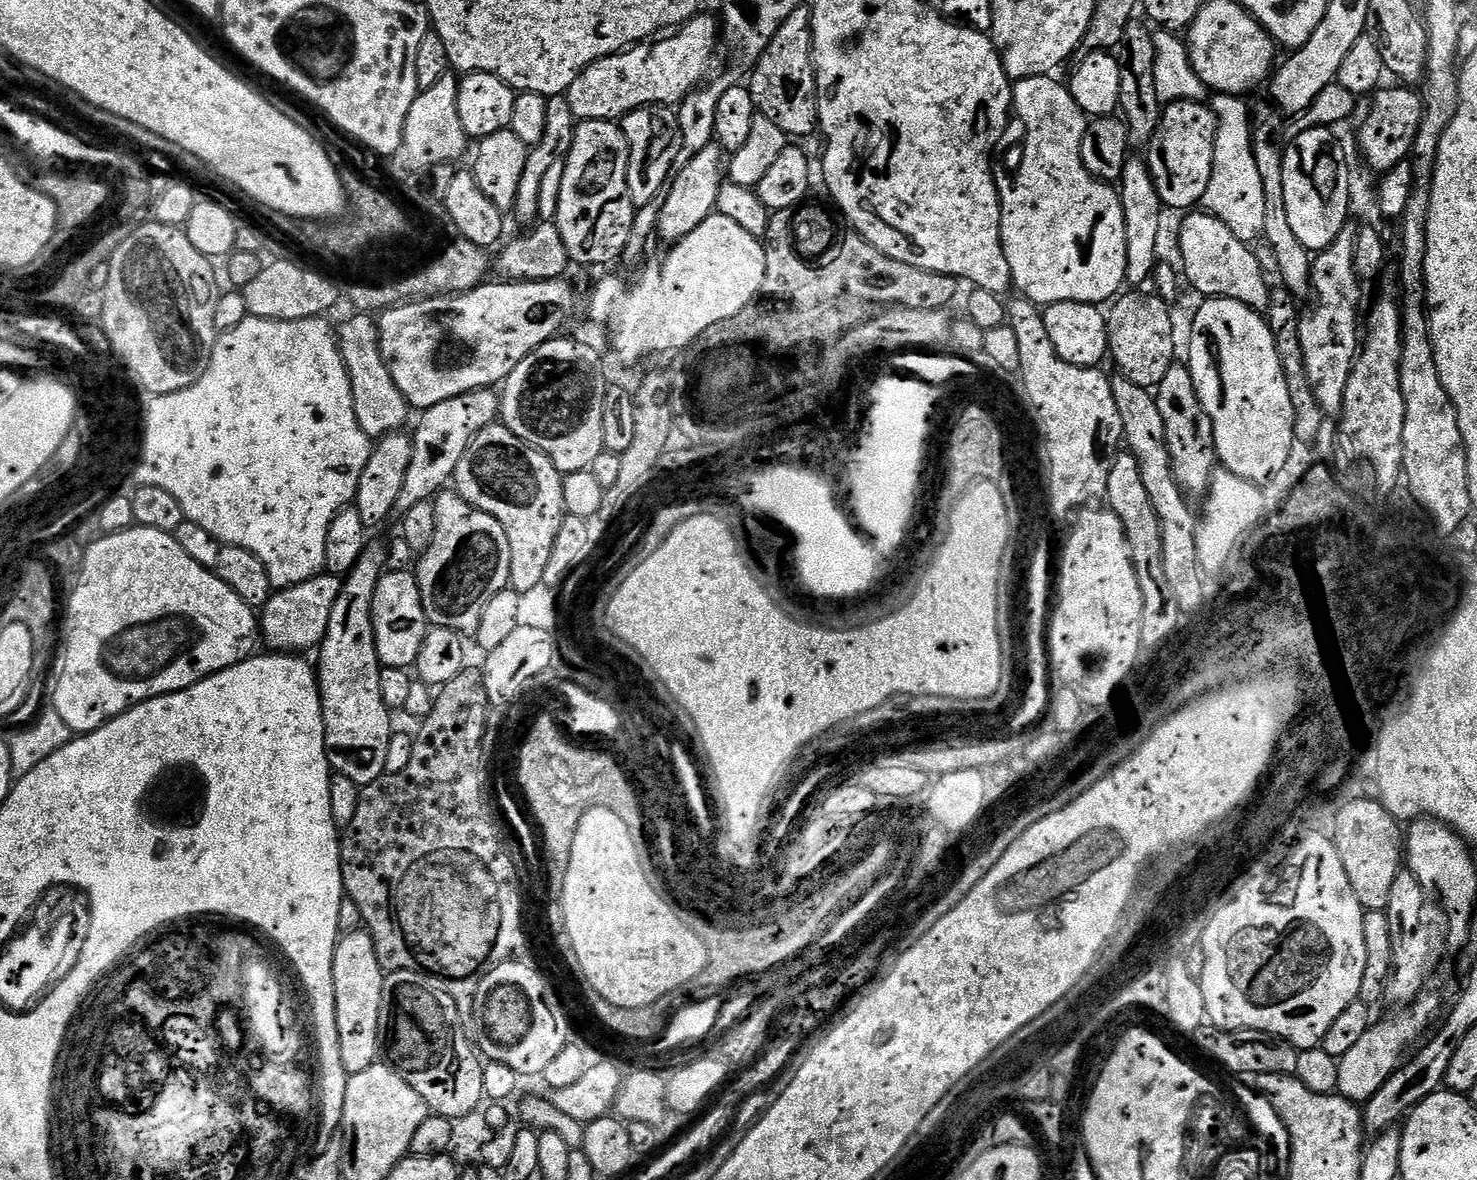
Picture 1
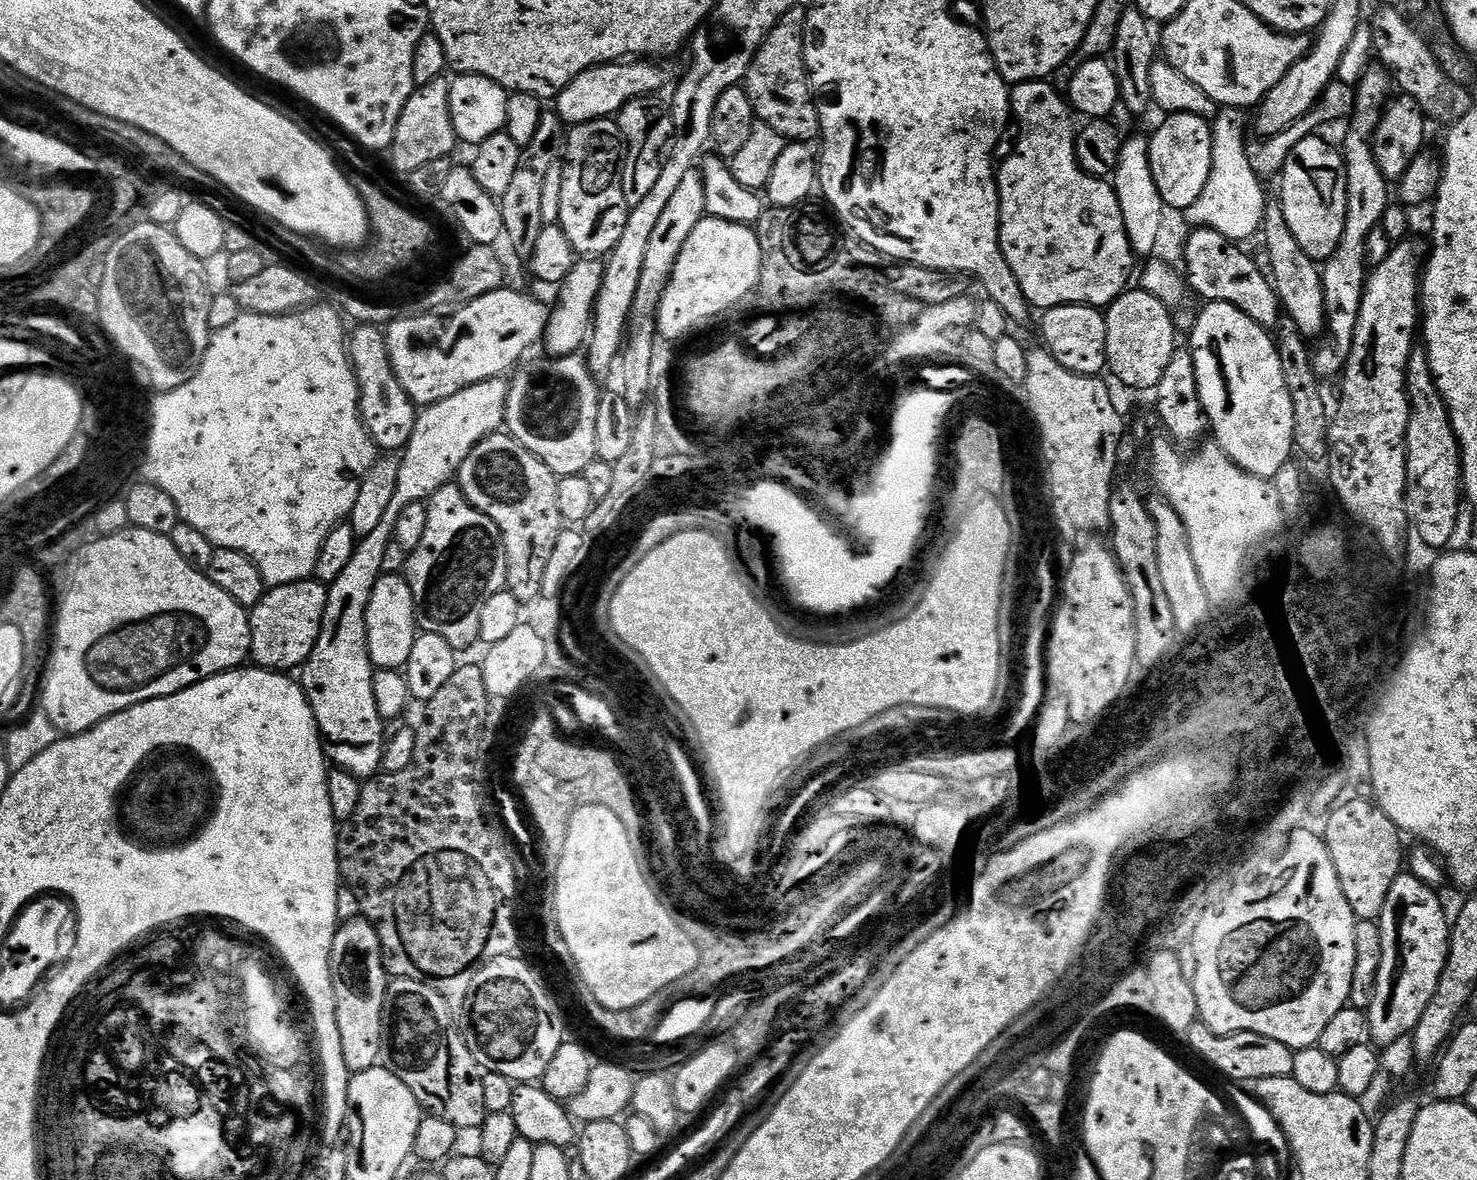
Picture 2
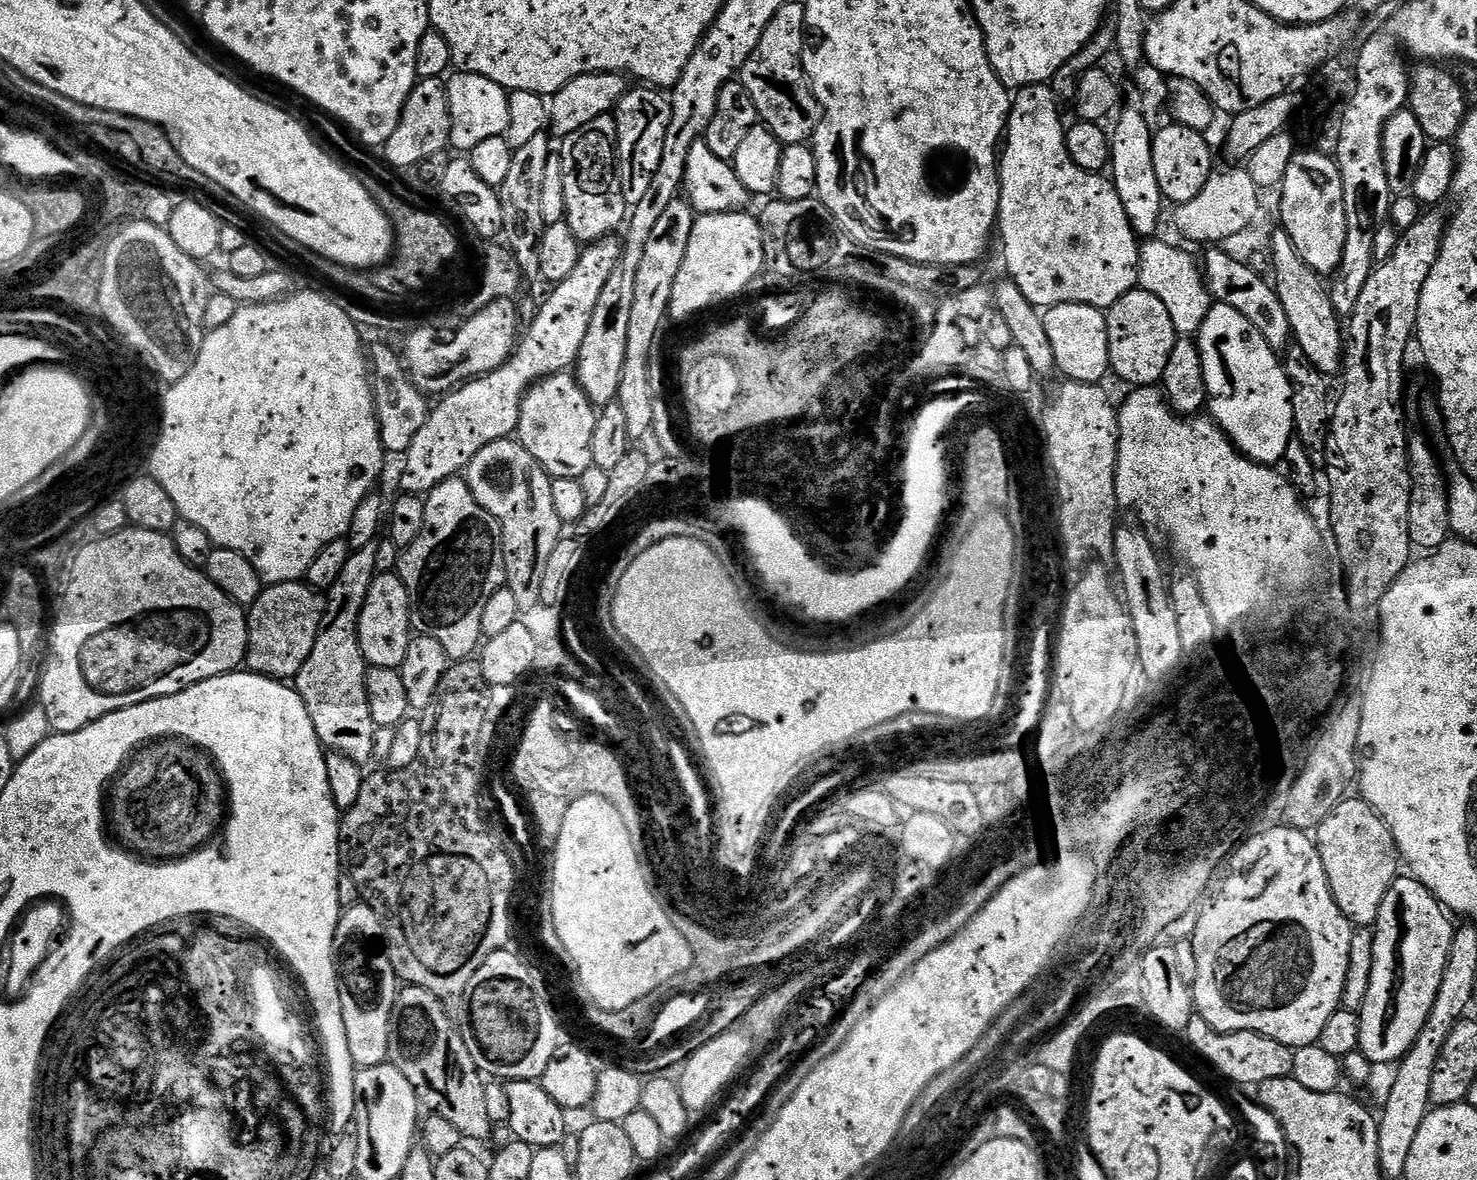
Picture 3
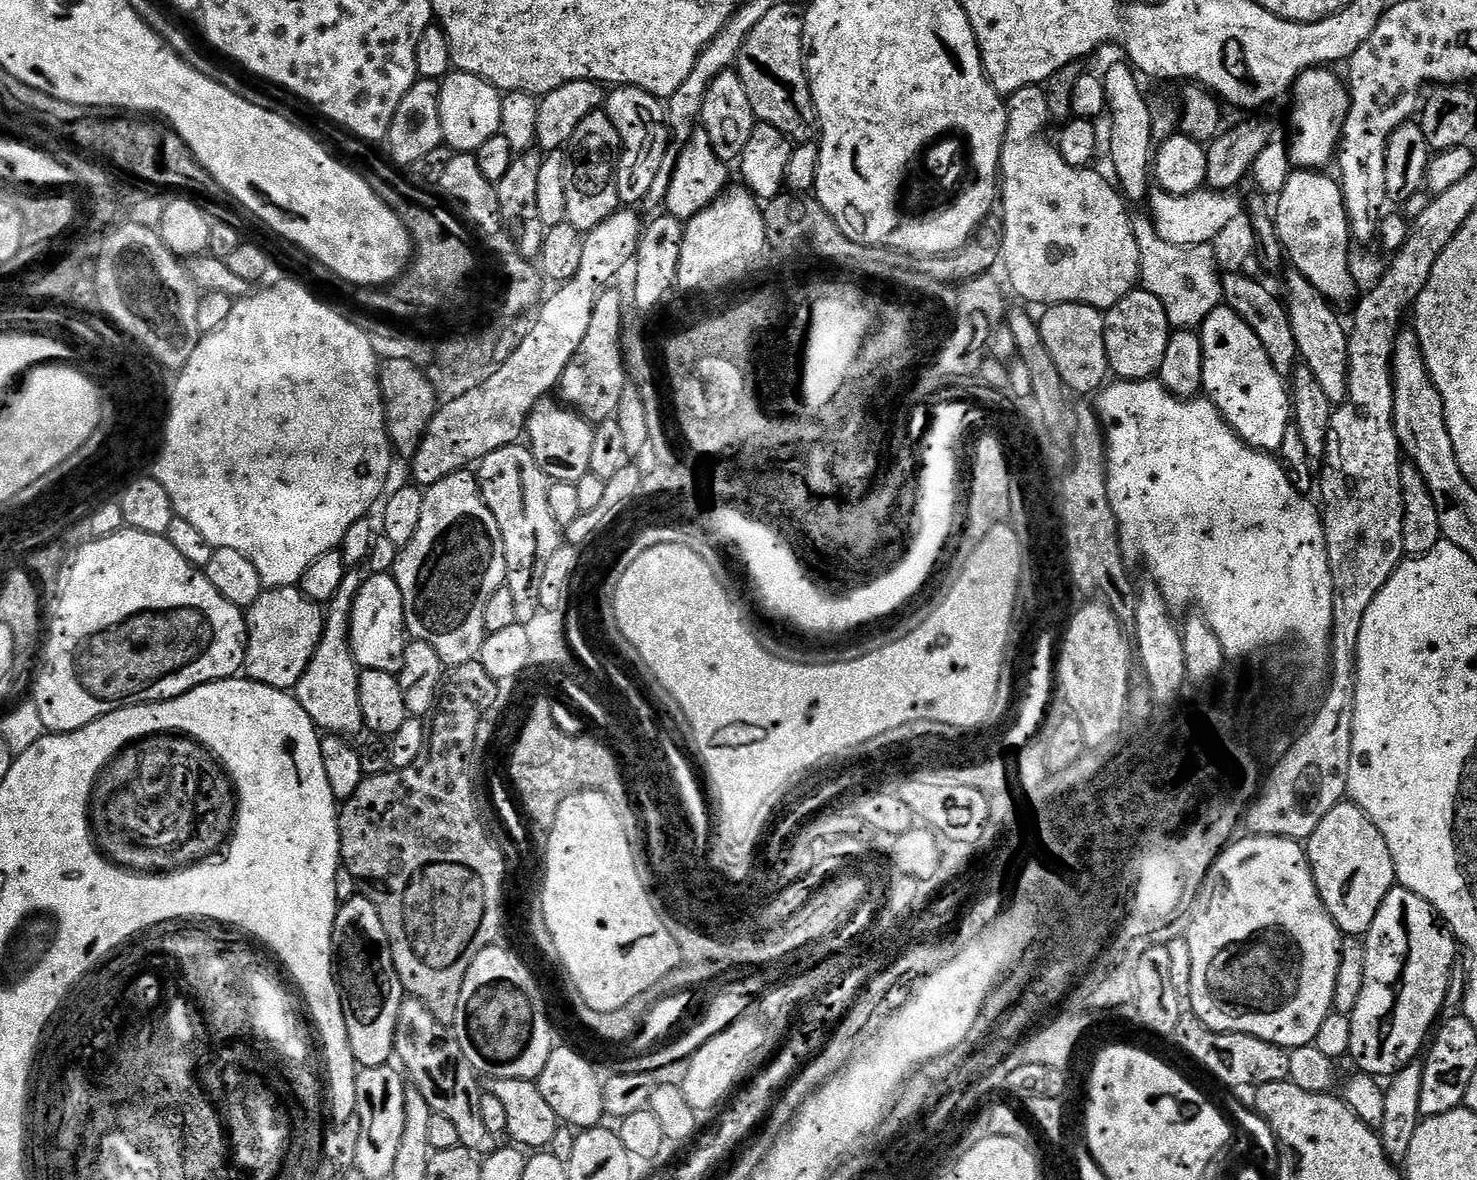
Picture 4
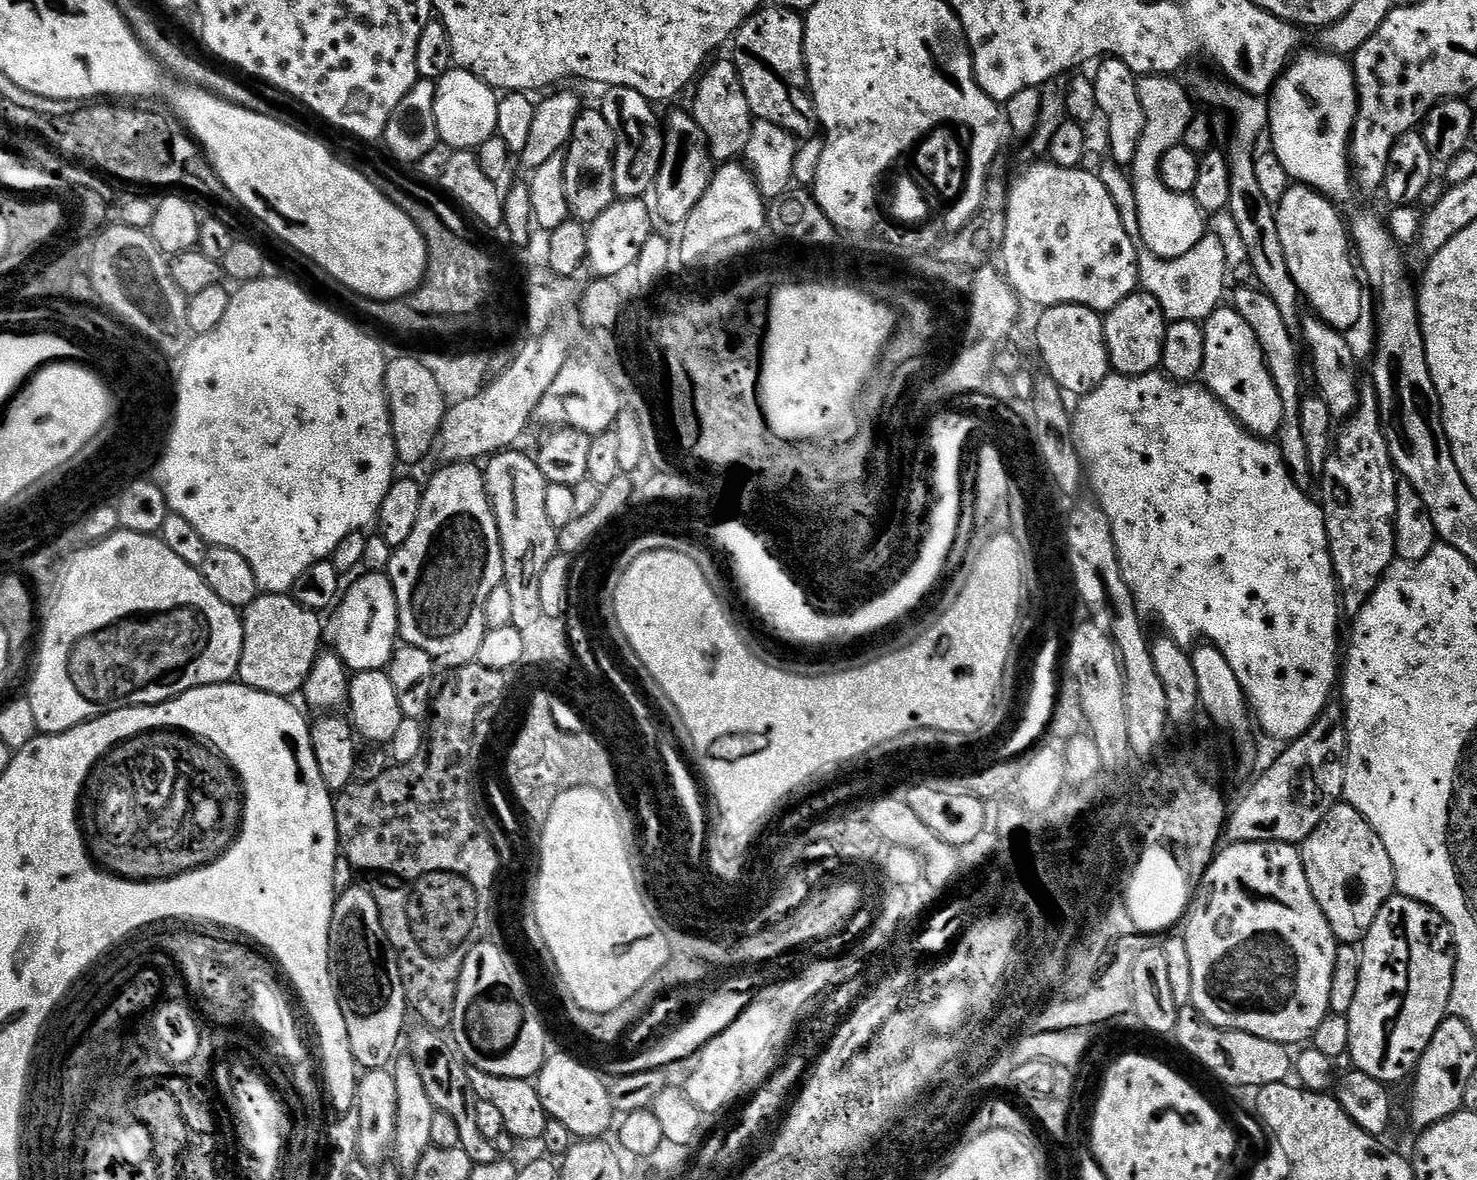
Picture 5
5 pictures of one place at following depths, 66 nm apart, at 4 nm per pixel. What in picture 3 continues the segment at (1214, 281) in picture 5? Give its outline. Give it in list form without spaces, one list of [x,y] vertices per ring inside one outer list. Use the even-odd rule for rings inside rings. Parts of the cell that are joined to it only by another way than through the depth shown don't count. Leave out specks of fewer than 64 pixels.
[[[1148,238],[1140,246],[1140,279],[1139,287],[1145,292],[1154,294],[1162,306],[1166,306],[1166,314],[1170,322],[1174,322],[1177,337],[1192,338],[1197,335],[1206,322],[1206,314],[1212,309],[1214,303],[1212,295],[1208,292],[1208,284],[1204,281],[1201,265],[1184,252],[1183,247],[1175,248],[1167,245],[1160,238]]]

